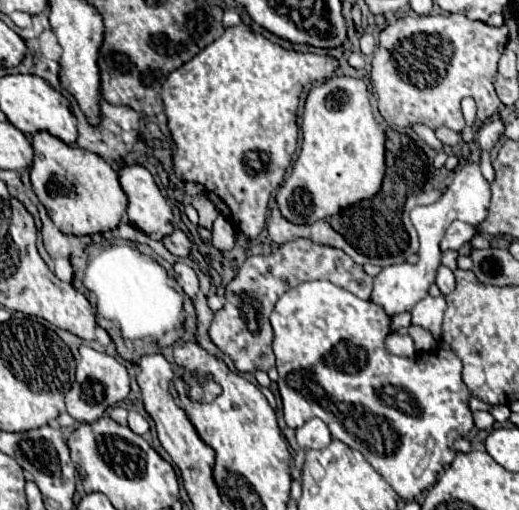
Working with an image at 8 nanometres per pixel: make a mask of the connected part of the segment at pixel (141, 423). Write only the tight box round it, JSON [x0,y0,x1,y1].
[128,411,150,435]

